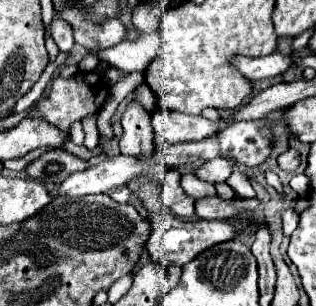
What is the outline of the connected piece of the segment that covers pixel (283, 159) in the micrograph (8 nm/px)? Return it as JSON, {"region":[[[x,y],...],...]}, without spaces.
{"region":[[[287,149],[285,153],[281,153],[277,157],[277,163],[283,171],[295,171],[297,165],[299,165],[299,153],[295,149]]]}

